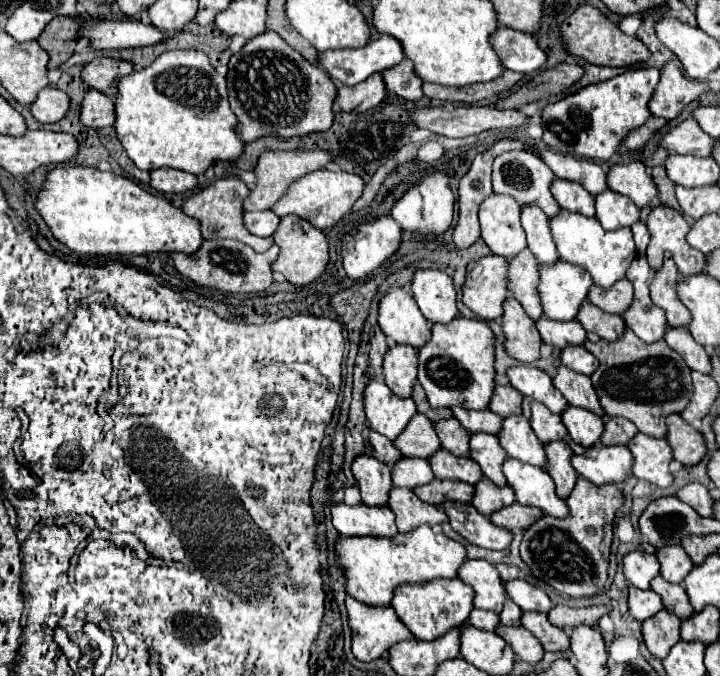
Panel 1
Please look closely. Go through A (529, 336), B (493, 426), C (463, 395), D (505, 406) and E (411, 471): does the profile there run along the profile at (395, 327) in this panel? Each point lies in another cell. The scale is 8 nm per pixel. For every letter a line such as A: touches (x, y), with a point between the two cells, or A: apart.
A: apart
B: apart
C: touches (428, 339)
D: apart
E: apart

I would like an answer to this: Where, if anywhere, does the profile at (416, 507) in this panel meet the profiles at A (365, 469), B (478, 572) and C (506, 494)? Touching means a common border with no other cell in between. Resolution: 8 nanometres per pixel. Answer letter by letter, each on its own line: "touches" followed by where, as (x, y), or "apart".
A: touches (388, 495)
B: apart
C: apart

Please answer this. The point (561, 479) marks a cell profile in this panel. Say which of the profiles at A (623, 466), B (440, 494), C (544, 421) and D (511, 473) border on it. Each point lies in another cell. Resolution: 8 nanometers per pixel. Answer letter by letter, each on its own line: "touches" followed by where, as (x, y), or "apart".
A: touches (572, 465)
B: apart
C: touches (555, 439)
D: touches (554, 485)

